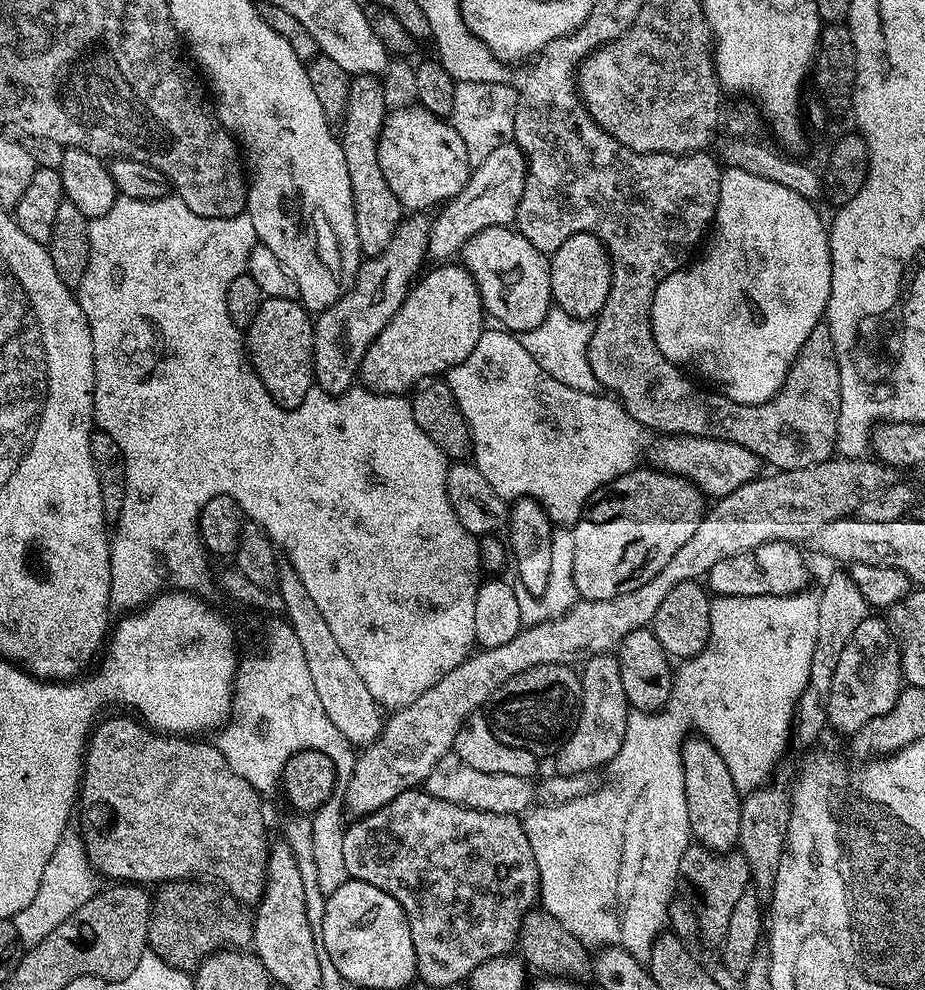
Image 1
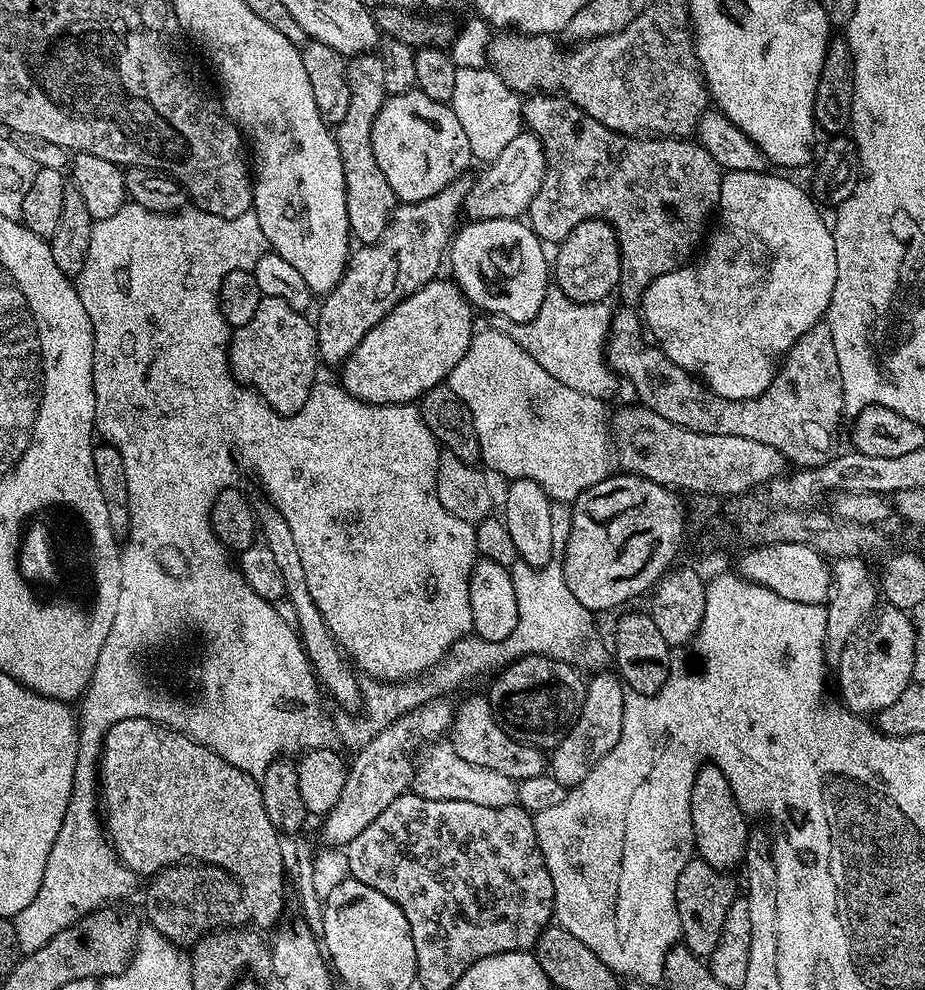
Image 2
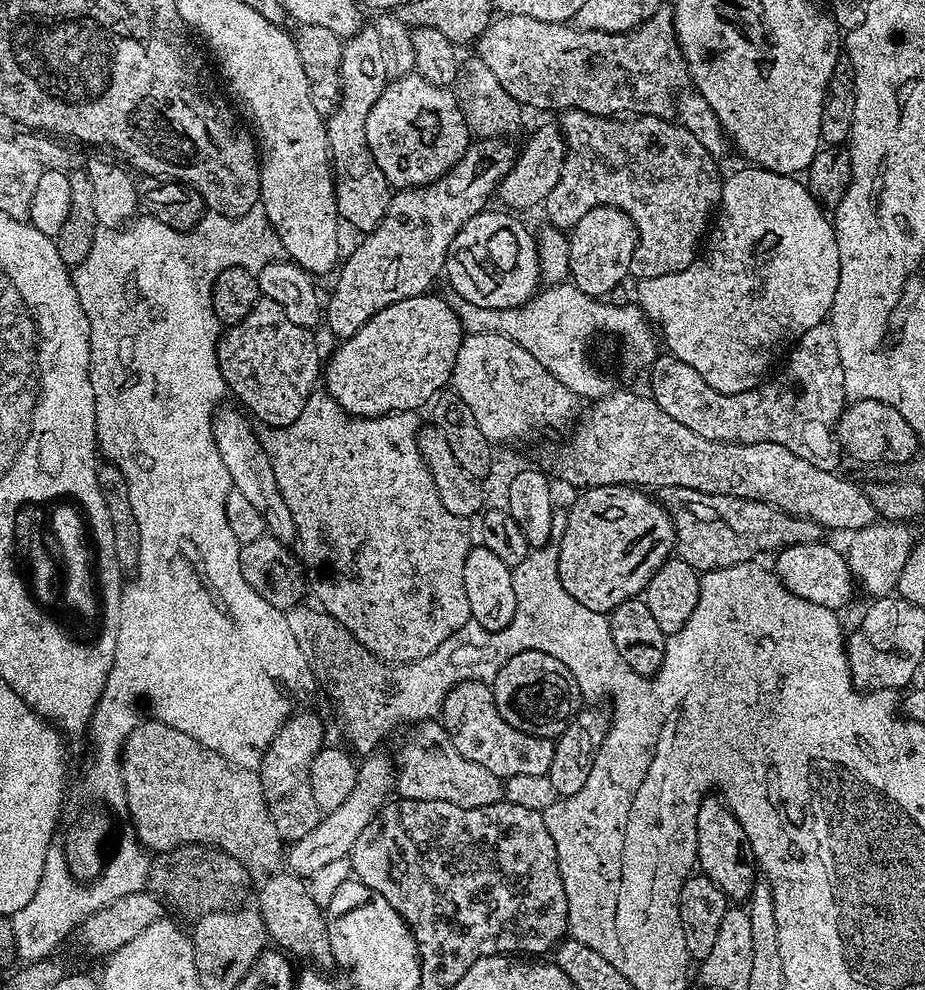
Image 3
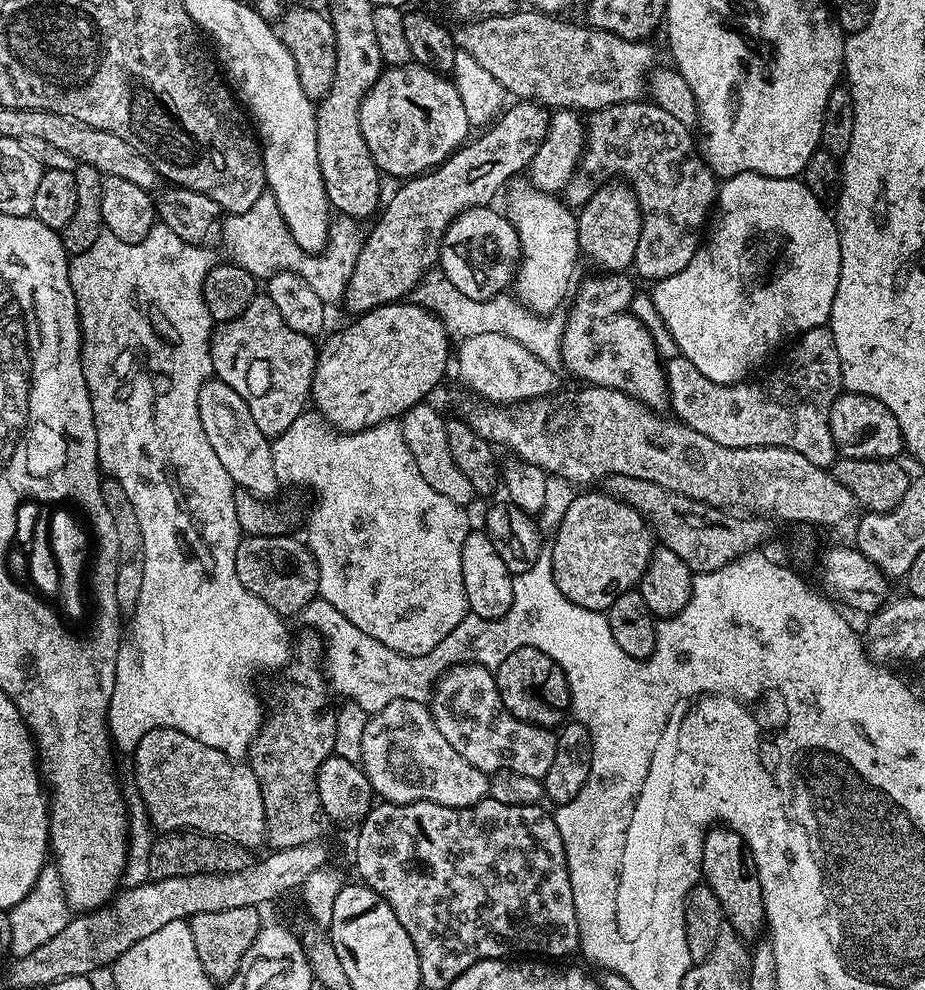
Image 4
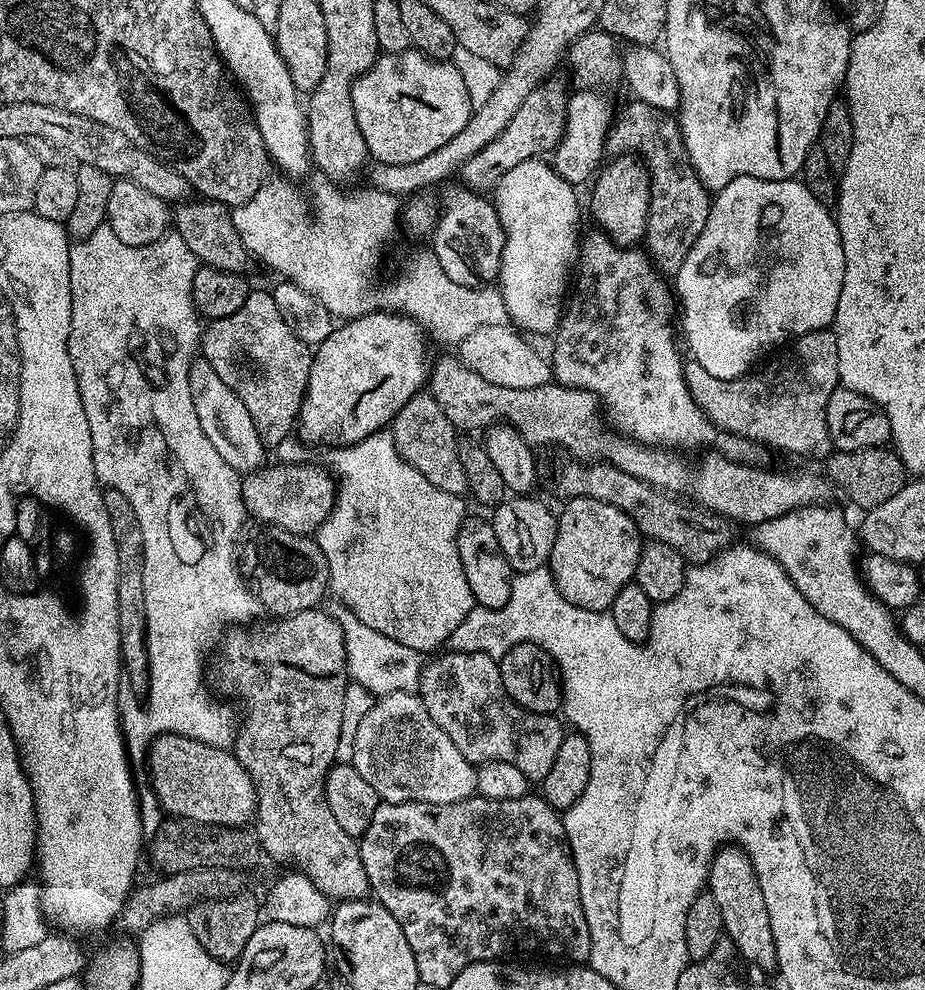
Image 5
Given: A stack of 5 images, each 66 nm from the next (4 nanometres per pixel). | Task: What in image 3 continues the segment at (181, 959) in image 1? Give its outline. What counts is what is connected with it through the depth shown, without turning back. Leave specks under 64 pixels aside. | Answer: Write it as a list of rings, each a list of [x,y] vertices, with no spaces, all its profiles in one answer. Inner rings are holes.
[[[183,844],[151,857],[147,891],[163,898],[167,907],[177,912],[177,917],[199,918],[211,912],[230,912],[241,907],[247,901],[244,899],[250,896],[250,877],[238,858],[220,848],[210,848],[206,844]]]

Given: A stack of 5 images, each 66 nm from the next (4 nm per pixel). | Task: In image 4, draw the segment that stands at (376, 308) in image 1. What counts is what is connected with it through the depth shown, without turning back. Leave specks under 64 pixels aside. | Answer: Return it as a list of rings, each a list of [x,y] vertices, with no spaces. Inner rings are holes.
[[[516,102],[503,109],[502,115],[491,126],[485,127],[480,137],[469,139],[456,149],[444,163],[431,172],[426,172],[403,181],[404,184],[392,197],[387,197],[379,213],[372,233],[365,235],[356,259],[350,282],[344,291],[343,307],[348,307],[352,314],[368,312],[383,304],[395,304],[403,301],[407,294],[415,293],[416,285],[424,276],[437,267],[440,259],[442,238],[454,218],[458,218],[468,208],[483,208],[493,203],[492,199],[505,191],[504,183],[511,176],[523,173],[531,164],[538,146],[547,136],[550,112],[543,104]]]

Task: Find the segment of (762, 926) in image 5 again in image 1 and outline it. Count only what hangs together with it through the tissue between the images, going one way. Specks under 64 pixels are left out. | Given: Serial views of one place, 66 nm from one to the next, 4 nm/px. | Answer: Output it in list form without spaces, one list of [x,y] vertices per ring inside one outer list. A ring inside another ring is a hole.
[[[696,734],[685,739],[680,753],[684,759],[684,785],[686,786],[686,810],[692,823],[695,843],[714,852],[730,852],[740,842],[740,801],[742,793],[734,786],[730,770],[714,750],[710,741]]]

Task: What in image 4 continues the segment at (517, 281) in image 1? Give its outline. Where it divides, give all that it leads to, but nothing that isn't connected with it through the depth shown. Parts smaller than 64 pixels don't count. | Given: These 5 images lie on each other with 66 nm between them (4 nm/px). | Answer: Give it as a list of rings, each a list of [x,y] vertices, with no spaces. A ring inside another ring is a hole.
[[[485,206],[483,208],[468,208],[458,218],[454,218],[450,222],[450,226],[446,230],[446,234],[442,238],[442,246],[440,247],[440,259],[438,261],[439,271],[446,274],[446,278],[450,278],[450,282],[454,282],[454,286],[458,286],[458,290],[462,290],[462,294],[466,294],[466,298],[474,298],[475,300],[489,300],[495,296],[507,293],[513,287],[516,279],[516,269],[520,266],[520,239],[514,230],[511,220],[503,211],[495,212],[495,207]]]

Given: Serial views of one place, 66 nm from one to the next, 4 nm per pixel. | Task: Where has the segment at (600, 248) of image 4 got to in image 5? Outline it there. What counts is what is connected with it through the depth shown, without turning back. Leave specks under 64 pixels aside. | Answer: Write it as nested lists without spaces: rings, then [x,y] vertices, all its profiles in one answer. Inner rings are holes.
[[[625,154],[609,159],[591,181],[592,216],[615,244],[636,246],[648,230],[650,210],[650,178],[644,161],[636,154]]]

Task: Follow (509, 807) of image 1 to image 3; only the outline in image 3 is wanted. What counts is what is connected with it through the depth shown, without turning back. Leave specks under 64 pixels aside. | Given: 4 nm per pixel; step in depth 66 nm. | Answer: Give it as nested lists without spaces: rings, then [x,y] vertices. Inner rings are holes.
[[[435,719],[423,721],[424,736],[417,738],[413,744],[408,744],[400,752],[400,761],[394,764],[394,788],[403,799],[425,800],[426,802],[450,802],[454,806],[463,808],[477,808],[478,806],[490,806],[499,804],[502,800],[501,777],[490,774],[486,766],[478,766],[478,762],[470,762],[454,750],[454,742],[446,734],[444,725]]]

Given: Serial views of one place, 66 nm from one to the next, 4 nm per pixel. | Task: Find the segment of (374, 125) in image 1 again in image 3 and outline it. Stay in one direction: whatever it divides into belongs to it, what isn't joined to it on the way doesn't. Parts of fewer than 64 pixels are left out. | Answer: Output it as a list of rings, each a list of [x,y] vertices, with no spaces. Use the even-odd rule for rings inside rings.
[[[364,26],[355,36],[347,37],[343,41],[342,50],[342,94],[338,106],[326,117],[328,129],[328,154],[332,158],[332,177],[336,179],[336,212],[341,221],[352,228],[357,228],[360,234],[372,232],[382,222],[386,214],[386,206],[390,206],[394,195],[388,183],[386,174],[374,162],[374,154],[370,154],[370,142],[366,142],[366,118],[370,118],[370,110],[374,110],[374,102],[382,98],[382,90],[388,85],[389,79],[384,69],[382,49],[378,43],[375,27]]]

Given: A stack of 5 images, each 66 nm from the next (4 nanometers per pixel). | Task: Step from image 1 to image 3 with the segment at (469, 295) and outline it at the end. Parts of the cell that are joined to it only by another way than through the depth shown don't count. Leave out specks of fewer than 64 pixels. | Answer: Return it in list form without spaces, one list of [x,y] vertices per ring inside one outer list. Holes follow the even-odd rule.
[[[432,295],[402,298],[402,302],[386,306],[386,310],[378,310],[378,314],[367,320],[353,336],[335,345],[337,348],[333,350],[332,357],[329,360],[327,357],[323,365],[322,384],[328,395],[340,403],[342,410],[352,416],[416,412],[449,387],[458,350],[466,333],[456,316],[455,307],[442,297]]]

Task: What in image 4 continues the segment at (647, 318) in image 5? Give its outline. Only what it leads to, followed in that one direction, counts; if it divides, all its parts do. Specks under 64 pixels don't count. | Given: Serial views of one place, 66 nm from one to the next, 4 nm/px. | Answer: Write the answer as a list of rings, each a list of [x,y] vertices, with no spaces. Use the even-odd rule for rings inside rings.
[[[596,274],[592,276],[575,293],[571,301],[572,310],[568,310],[562,340],[562,364],[572,376],[593,388],[613,388],[625,392],[635,400],[641,400],[653,410],[660,410],[668,404],[668,382],[666,368],[660,364],[660,356],[656,353],[656,344],[650,333],[644,329],[640,320],[635,320],[630,313],[624,312],[632,300],[632,284],[624,274]]]

